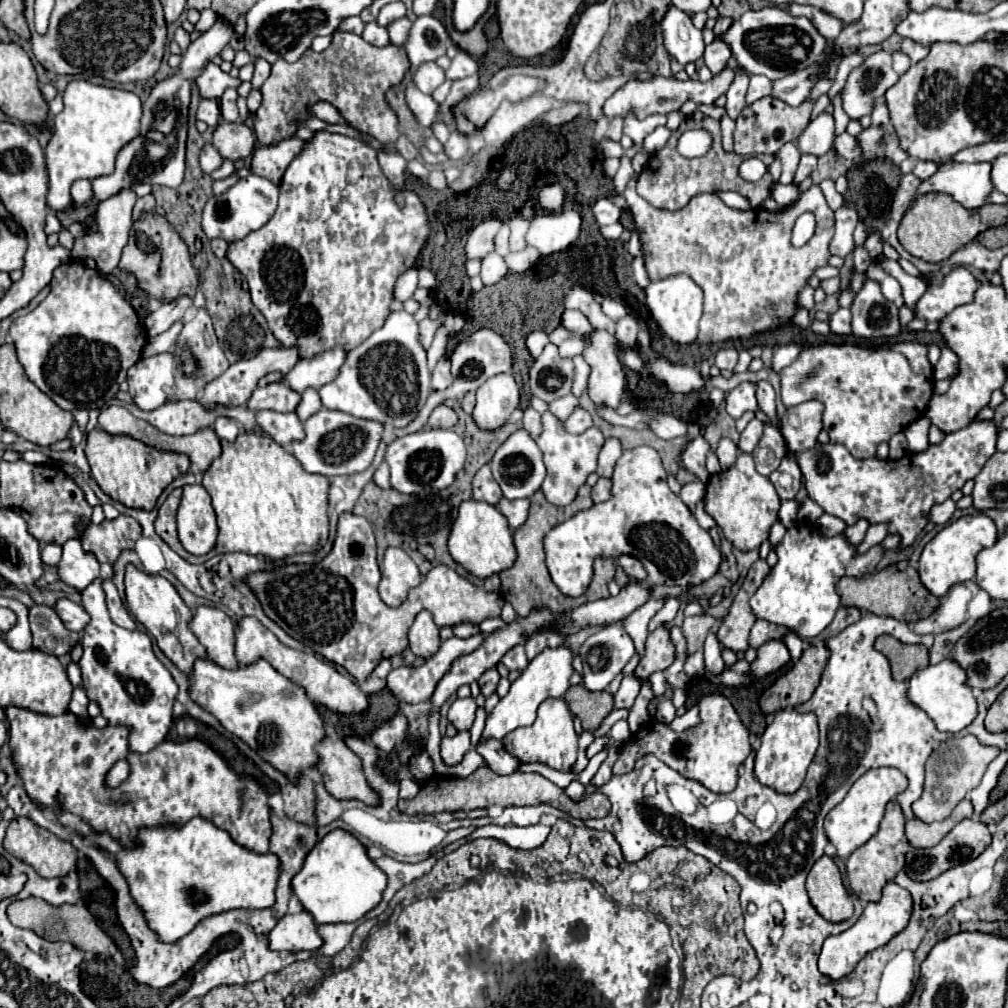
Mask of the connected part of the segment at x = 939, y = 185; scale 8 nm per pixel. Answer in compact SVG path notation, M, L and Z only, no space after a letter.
M950 159L942 163L932 177L918 185L914 197L938 191L952 195L966 209L976 209L986 203L994 189L990 183L990 169L990 163L958 163Z

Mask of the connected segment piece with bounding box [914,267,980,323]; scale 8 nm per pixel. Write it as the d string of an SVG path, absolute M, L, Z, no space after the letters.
M956 267L948 275L944 275L942 283L928 285L926 293L916 301L914 317L924 319L926 323L940 321L952 309L970 303L978 285L980 283L972 277L968 269Z

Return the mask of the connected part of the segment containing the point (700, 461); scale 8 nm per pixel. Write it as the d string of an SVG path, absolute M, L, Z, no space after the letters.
M698 437L686 447L686 451L680 457L680 465L684 469L690 469L692 473L696 473L702 483L708 481L708 471L706 471L706 455L708 453L710 453L708 441L704 437Z

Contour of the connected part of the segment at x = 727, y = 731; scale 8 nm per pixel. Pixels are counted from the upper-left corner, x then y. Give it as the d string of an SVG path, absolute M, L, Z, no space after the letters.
M706 695L698 703L700 723L694 729L686 729L682 733L672 731L668 725L652 719L638 733L632 735L622 745L622 753L614 763L614 773L628 773L634 763L646 753L654 753L662 763L678 771L680 775L702 783L706 789L714 793L730 793L738 781L738 767L746 761L752 747L748 741L748 729L740 721L732 703L724 695Z

